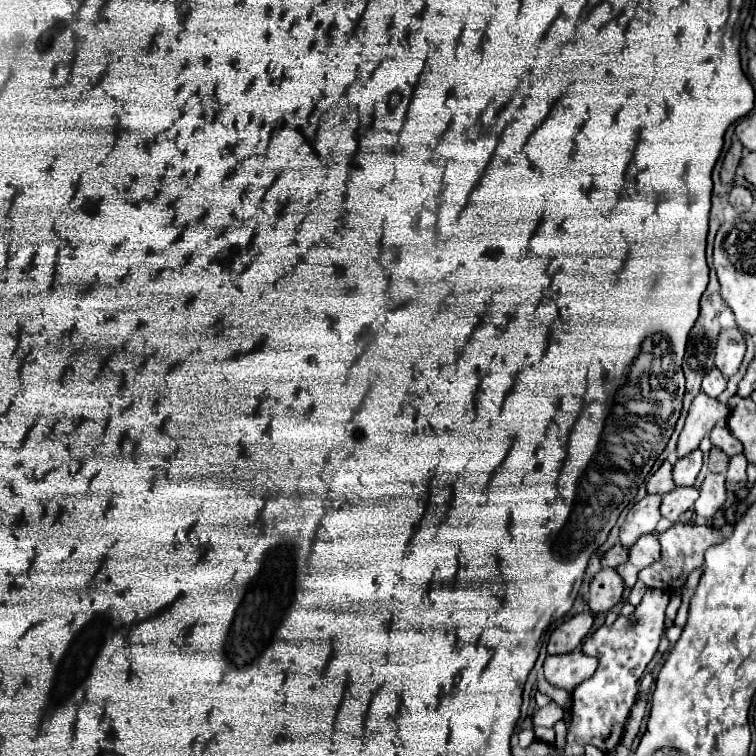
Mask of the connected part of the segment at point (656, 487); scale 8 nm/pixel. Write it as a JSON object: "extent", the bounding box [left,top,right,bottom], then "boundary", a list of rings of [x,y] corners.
{"extent":[648,461,676,495],"boundary":[[[664,461],[662,465],[660,465],[660,469],[650,477],[650,481],[648,481],[648,493],[658,493],[658,495],[664,495],[664,493],[668,493],[668,491],[672,491],[676,485],[674,485],[674,481],[672,481],[672,465],[670,465],[670,461]]]}

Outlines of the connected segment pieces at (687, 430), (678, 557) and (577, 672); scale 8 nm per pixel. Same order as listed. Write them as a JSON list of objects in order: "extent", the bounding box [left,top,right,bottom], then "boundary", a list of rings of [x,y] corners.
[{"extent":[678,393,728,457],"boundary":[[[706,393],[696,395],[678,439],[678,457],[686,457],[694,449],[698,449],[700,441],[714,429],[716,421],[726,415],[728,407],[722,405],[718,399],[712,399]]]},{"extent":[638,519,724,593],"boundary":[[[680,519],[676,521],[668,531],[660,533],[658,535],[658,541],[660,541],[660,547],[662,547],[662,557],[652,563],[650,567],[644,567],[640,573],[638,573],[638,579],[650,587],[650,589],[660,589],[660,591],[668,591],[668,593],[674,593],[676,589],[680,589],[688,575],[694,571],[694,569],[700,569],[702,563],[704,563],[704,551],[714,545],[714,543],[720,543],[724,537],[722,537],[722,529],[720,527],[712,527],[712,525],[696,525],[694,521],[688,521],[688,519]]]},{"extent":[544,651,598,693],"boundary":[[[572,651],[568,655],[552,655],[544,661],[544,677],[556,685],[572,693],[578,683],[592,677],[598,667],[596,657],[588,657],[582,651]]]}]

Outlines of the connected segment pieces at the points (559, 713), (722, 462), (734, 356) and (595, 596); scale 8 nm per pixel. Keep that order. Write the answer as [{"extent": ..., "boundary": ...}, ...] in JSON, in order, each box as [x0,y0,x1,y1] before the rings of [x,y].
[{"extent":[534,701,564,727],"boundary":[[[554,701],[546,707],[542,707],[536,715],[534,715],[534,725],[542,725],[542,727],[552,727],[556,721],[560,721],[564,717],[564,709],[560,705],[556,705]]]},{"extent":[708,447,730,473],"boundary":[[[712,447],[710,449],[710,455],[708,455],[708,469],[710,471],[724,473],[726,467],[728,467],[728,461],[730,461],[730,457],[726,457],[724,451],[720,451],[718,447]]]},{"extent":[716,329,746,377],"boundary":[[[736,329],[722,331],[716,345],[716,367],[722,371],[724,377],[732,377],[734,373],[738,373],[744,353],[746,353],[744,337]]]},{"extent":[588,569,624,613],"boundary":[[[602,569],[590,583],[588,605],[592,613],[608,613],[620,599],[624,591],[624,581],[616,569]]]}]

